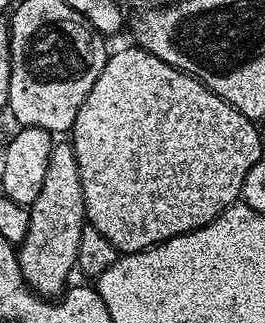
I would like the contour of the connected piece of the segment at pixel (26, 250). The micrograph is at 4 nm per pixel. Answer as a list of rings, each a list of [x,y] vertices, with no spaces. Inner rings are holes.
[[[54,143],[51,150],[51,158],[47,162],[47,174],[43,178],[43,190],[39,190],[39,198],[28,205],[30,226],[27,236],[23,238],[17,248],[17,261],[21,267],[21,273],[25,283],[39,296],[57,298],[66,291],[70,283],[69,275],[74,275],[79,254],[79,234],[86,226],[85,203],[83,202],[83,182],[79,178],[79,162],[75,162],[72,143]]]

